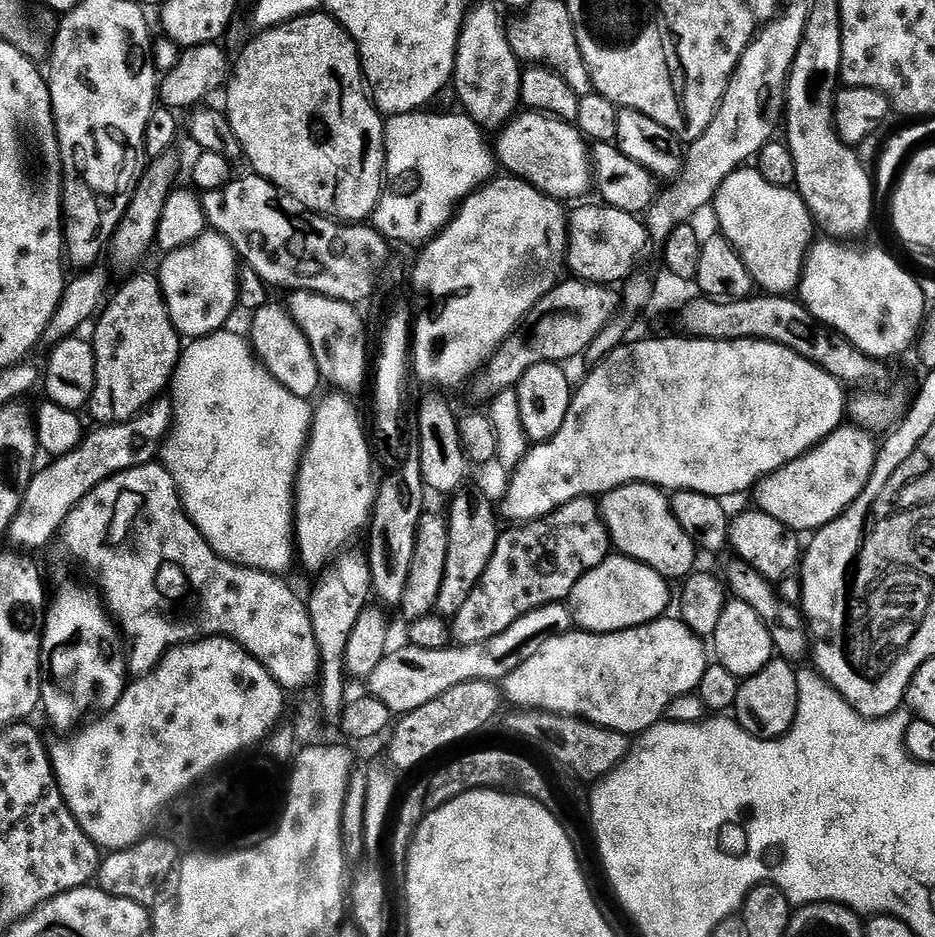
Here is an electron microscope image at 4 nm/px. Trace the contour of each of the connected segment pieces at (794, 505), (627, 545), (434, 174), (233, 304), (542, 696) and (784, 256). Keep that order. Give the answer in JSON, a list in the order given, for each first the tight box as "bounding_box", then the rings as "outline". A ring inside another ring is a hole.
[{"bounding_box":[754,426,878,534],"outline":[[[841,426],[812,448],[805,456],[782,466],[764,477],[754,489],[755,507],[778,518],[797,534],[815,533],[816,529],[834,522],[855,500],[872,477],[878,455],[878,440],[871,431],[859,426]]]},{"bounding_box":[599,484,697,582],"outline":[[[624,484],[621,488],[615,488],[614,491],[603,497],[599,510],[600,515],[604,517],[604,525],[608,528],[608,539],[611,547],[619,555],[628,556],[630,559],[636,559],[638,562],[652,567],[669,582],[680,582],[692,575],[697,567],[697,541],[679,524],[678,518],[675,517],[675,512],[672,509],[671,499],[656,485]]]},{"bounding_box":[370,110,498,246],"outline":[[[417,110],[390,116],[384,122],[384,158],[387,180],[380,204],[370,220],[377,232],[389,241],[402,240],[408,244],[423,246],[452,220],[456,209],[471,192],[493,179],[498,161],[493,149],[484,141],[480,128],[468,116],[456,112],[432,112]]]},{"bounding_box":[158,230,238,338],"outline":[[[215,230],[204,231],[194,242],[182,246],[178,250],[167,253],[160,264],[158,275],[160,285],[164,290],[164,297],[168,303],[168,313],[177,332],[184,338],[199,338],[208,336],[212,332],[219,332],[232,316],[232,311],[237,311],[238,297],[236,283],[238,282],[238,257],[236,247],[227,240],[221,232]]]},{"bounding_box":[502,618,710,734],"outline":[[[661,618],[637,628],[620,632],[596,633],[573,630],[542,646],[518,670],[504,677],[502,692],[520,710],[557,712],[563,716],[578,716],[603,728],[625,734],[639,734],[661,723],[670,702],[679,696],[687,696],[699,689],[702,674],[708,669],[710,652],[705,641],[692,633],[679,618]]]},{"bounding_box":[714,166,814,294],"outline":[[[741,166],[722,181],[716,192],[714,205],[720,222],[720,232],[738,250],[746,262],[752,279],[760,284],[768,294],[792,294],[800,287],[800,275],[804,272],[804,262],[808,250],[814,243],[812,226],[814,219],[806,202],[800,197],[795,187],[783,188],[770,182],[756,166]]]}]

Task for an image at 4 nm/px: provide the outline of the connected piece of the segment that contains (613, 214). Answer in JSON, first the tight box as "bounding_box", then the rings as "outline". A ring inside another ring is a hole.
{"bounding_box":[566,206,650,286],"outline":[[[607,206],[599,207],[582,208],[578,213],[575,214],[574,212],[571,215],[566,264],[569,269],[572,267],[571,275],[573,277],[591,282],[594,285],[612,286],[615,285],[615,280],[625,281],[632,273],[637,271],[636,263],[643,258],[644,251],[647,250],[648,244],[650,245],[650,237],[648,225],[639,215]]]}

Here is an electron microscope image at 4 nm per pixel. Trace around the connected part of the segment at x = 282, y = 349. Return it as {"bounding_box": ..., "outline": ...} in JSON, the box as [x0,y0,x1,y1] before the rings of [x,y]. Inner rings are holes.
{"bounding_box":[250,302,322,398],"outline":[[[269,302],[255,309],[251,316],[252,336],[250,335],[250,343],[252,351],[256,354],[256,359],[263,364],[266,371],[275,380],[282,382],[282,386],[286,386],[286,390],[305,398],[312,398],[316,387],[322,384],[322,377],[316,365],[310,342],[304,331],[298,326],[298,322],[294,322],[287,307],[283,303]]]}

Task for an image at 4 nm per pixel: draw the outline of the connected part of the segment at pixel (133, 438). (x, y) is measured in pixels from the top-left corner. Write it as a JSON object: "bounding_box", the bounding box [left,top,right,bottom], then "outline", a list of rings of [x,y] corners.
{"bounding_box":[24,398,174,511],"outline":[[[157,398],[140,415],[125,424],[96,426],[85,435],[74,451],[65,456],[55,457],[44,469],[33,475],[24,490],[24,498],[38,498],[52,504],[66,504],[70,511],[93,492],[103,480],[109,480],[119,472],[135,468],[137,464],[147,464],[157,455],[174,423],[174,404],[171,399]]]}

